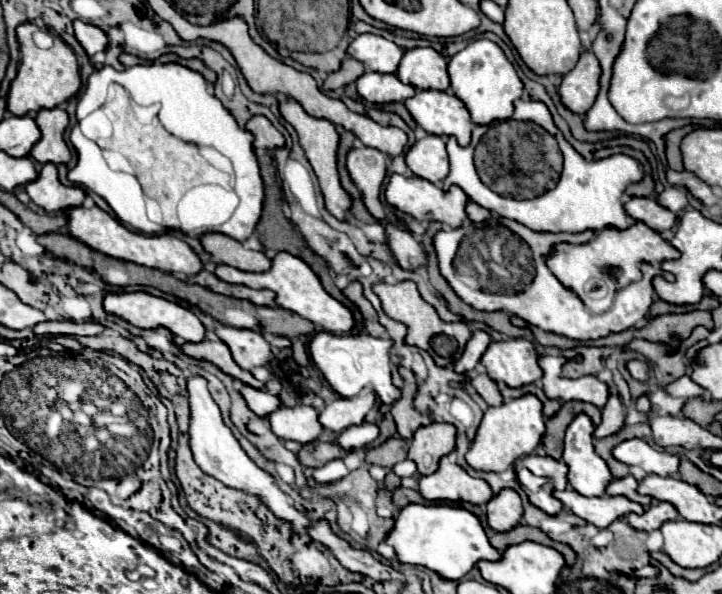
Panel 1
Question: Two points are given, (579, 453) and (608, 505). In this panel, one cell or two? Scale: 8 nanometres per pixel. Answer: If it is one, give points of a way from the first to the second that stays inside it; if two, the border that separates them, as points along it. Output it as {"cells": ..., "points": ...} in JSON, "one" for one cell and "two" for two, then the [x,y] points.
{"cells":"two","points":[[568,485],[571,485],[577,492],[579,492],[579,494],[582,494],[583,496],[599,497],[603,496],[603,494],[606,493]]}

